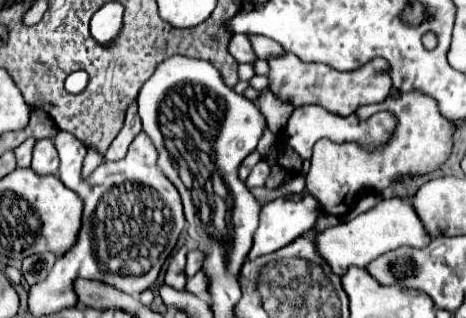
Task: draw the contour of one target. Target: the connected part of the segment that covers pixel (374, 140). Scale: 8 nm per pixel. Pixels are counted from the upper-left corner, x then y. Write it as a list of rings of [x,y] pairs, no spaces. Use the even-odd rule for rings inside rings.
[[[303,105],[303,107],[297,107],[293,111],[285,131],[279,135],[277,141],[283,141],[283,143],[291,145],[301,159],[311,159],[313,145],[319,139],[329,139],[337,145],[359,143],[361,147],[367,147],[367,151],[377,151],[379,147],[387,145],[387,139],[391,139],[393,133],[395,133],[395,117],[389,111],[381,111],[381,113],[375,113],[373,117],[369,117],[367,121],[359,121],[355,115],[339,117],[339,115],[333,115],[333,113],[325,111],[319,105]]]

